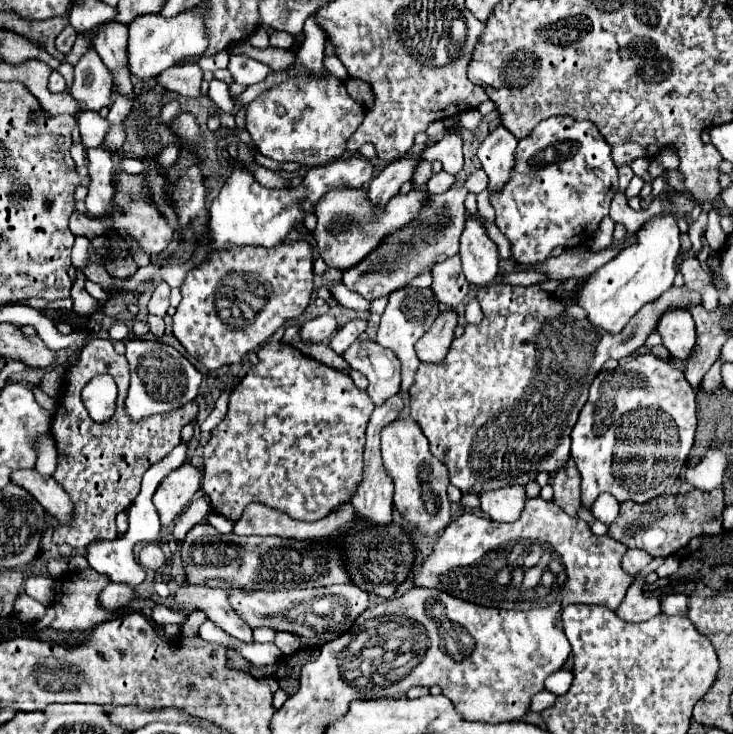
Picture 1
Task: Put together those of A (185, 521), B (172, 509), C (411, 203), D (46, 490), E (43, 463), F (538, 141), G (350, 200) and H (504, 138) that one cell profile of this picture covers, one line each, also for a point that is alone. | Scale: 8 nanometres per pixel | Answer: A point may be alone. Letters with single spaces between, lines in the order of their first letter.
A
B
C G
D
E
F
H

